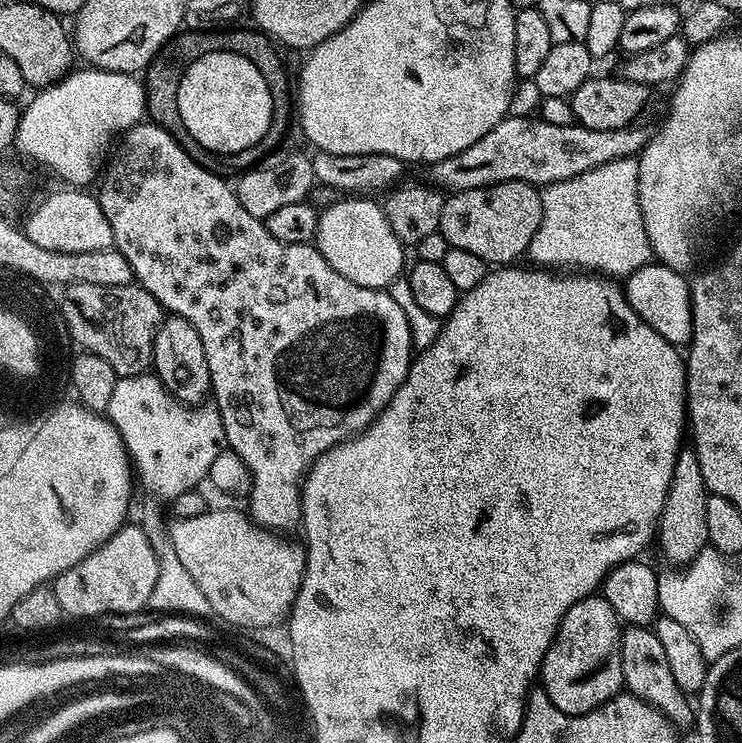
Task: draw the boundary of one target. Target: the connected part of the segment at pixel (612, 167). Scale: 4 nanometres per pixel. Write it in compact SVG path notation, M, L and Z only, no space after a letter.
M636 156L606 162L569 180L545 184L539 189L542 222L526 253L533 265L545 270L583 270L605 278L627 278L634 270L653 263L654 257L638 200L638 159Z

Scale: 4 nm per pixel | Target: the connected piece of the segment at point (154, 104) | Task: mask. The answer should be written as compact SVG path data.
M181 30L167 40L158 50L158 54L150 61L148 67L142 73L144 86L144 106L146 116L151 123L157 124L162 130L171 134L179 144L188 151L198 163L207 165L210 154L188 131L182 122L182 114L178 114L178 86L182 74L188 65L196 61L200 56L200 48L208 44L208 30Z

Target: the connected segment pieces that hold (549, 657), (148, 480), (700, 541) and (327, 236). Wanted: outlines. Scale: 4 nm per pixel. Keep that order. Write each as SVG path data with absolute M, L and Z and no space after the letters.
M593 594L574 602L570 610L562 618L562 622L556 631L554 642L548 647L548 653L544 656L544 663L540 665L539 679L544 679L542 691L558 706L558 710L565 712L567 716L585 716L590 710L606 703L611 696L621 695L624 688L624 675L622 674L622 662L620 661L620 634L622 621L616 616L610 602L603 595Z
M151 371L139 372L136 376L121 376L114 386L114 394L110 397L110 406L108 407L107 417L112 421L113 426L120 432L120 436L124 439L124 446L128 450L128 455L134 465L135 471L138 473L138 480L145 484L154 495L160 500L171 502L178 498L178 494L193 491L200 483L205 483L210 466L214 462L214 458L218 458L218 454L225 447L224 427L222 426L222 418L220 411L216 409L215 403L205 402L195 406L184 404L177 396L172 396L170 390L166 390L166 386Z
M681 447L674 462L674 474L666 490L666 502L662 506L658 525L658 544L664 551L667 563L672 566L686 566L703 548L709 547L706 530L706 502L710 493L702 478L702 466L698 466L696 449Z
M340 198L337 204L326 207L320 213L318 230L314 246L342 274L342 278L350 278L358 286L391 289L395 280L401 279L405 271L405 245L390 230L390 222L386 218L383 207L372 198Z

